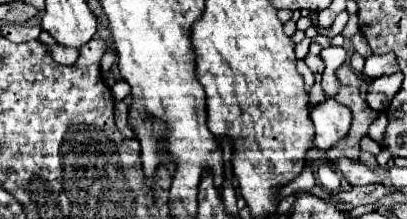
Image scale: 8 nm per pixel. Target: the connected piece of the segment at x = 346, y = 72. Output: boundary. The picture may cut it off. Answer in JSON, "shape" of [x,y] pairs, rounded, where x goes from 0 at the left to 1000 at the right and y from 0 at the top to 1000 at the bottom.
{"shape":[[[843,292],[838,311],[828,311],[823,338],[828,338],[828,356],[833,356],[838,384],[853,384],[853,393],[887,393],[892,384],[892,356],[877,347],[853,292]]]}

